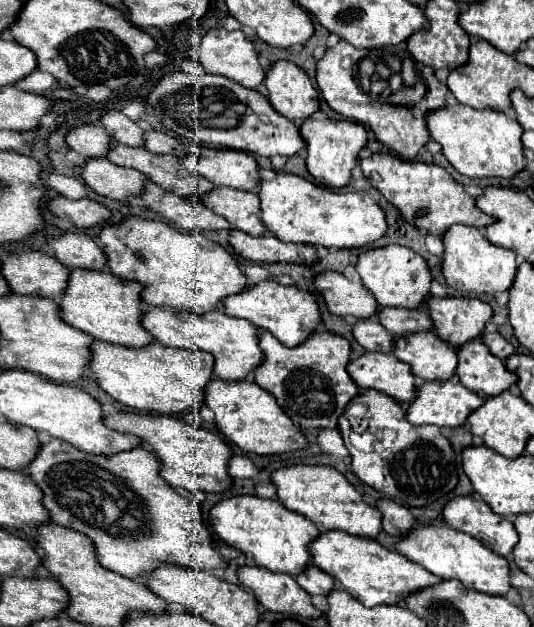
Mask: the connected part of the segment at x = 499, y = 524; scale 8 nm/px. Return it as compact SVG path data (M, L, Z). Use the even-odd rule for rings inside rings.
M457 496L443 506L443 520L477 540L481 540L493 552L507 556L515 542L517 534L513 522L495 514L481 498L475 496Z

